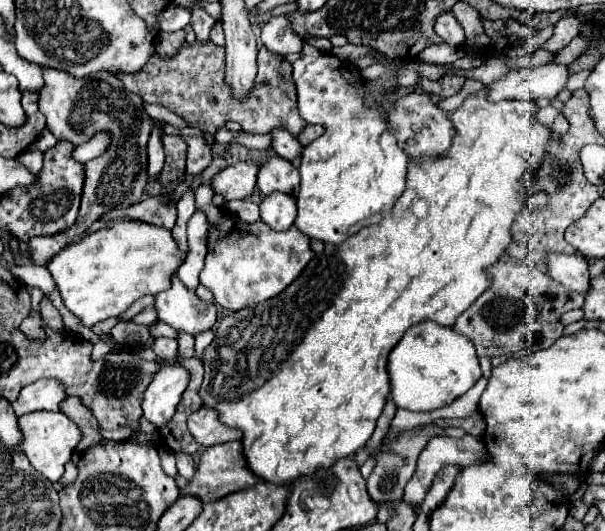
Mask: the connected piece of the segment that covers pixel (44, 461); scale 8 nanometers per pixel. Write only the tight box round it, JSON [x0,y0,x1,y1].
[19,411,81,481]

